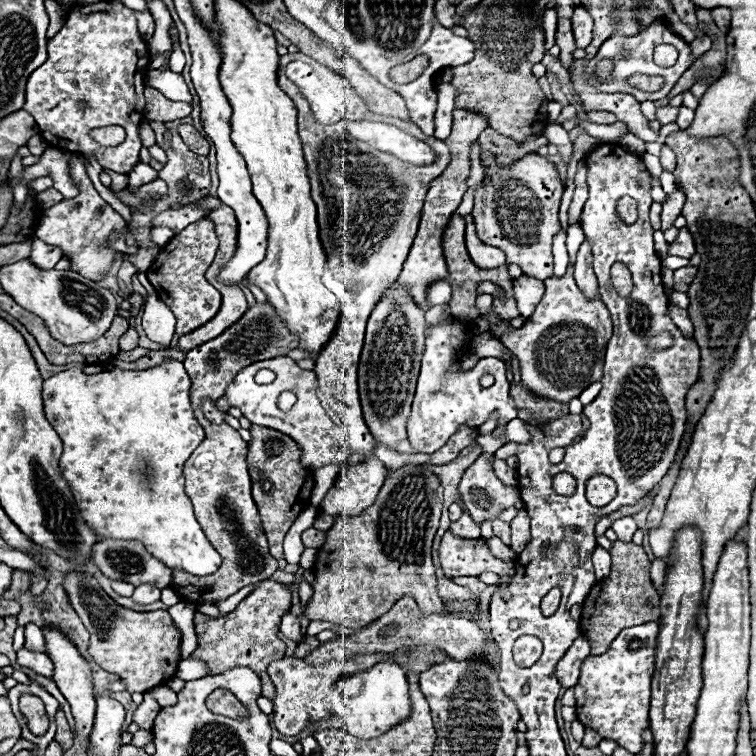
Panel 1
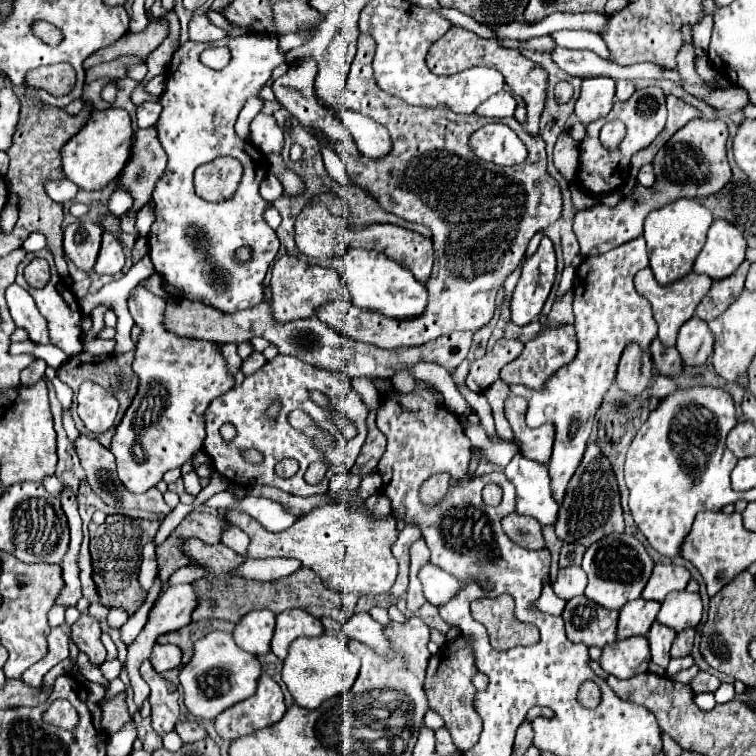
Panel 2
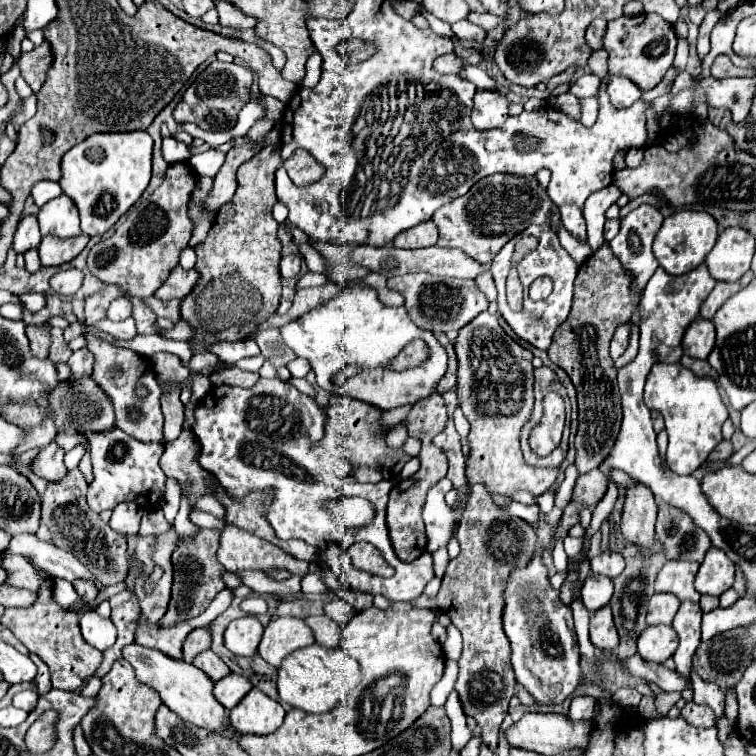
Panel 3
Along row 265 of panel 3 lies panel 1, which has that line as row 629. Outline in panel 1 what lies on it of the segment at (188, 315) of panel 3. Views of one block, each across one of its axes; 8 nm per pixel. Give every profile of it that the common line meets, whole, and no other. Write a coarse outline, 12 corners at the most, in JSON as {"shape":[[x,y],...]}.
{"shape":[[264,580],[238,608],[196,612],[194,658],[210,674],[246,666],[276,698],[266,672],[278,638],[290,586]]}

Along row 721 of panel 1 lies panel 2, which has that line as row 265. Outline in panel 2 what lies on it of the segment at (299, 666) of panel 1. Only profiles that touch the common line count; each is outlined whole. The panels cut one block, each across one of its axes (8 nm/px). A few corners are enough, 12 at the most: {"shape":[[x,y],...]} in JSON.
{"shape":[[282,256],[272,266],[278,322],[344,298],[332,268]]}

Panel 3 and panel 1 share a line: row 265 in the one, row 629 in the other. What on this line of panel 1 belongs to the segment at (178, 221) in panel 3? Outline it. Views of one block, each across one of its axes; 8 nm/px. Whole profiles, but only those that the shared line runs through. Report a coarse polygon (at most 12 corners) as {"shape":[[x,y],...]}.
{"shape":[[86,572],[64,578],[90,656],[146,692],[178,672],[166,610],[116,604]]}

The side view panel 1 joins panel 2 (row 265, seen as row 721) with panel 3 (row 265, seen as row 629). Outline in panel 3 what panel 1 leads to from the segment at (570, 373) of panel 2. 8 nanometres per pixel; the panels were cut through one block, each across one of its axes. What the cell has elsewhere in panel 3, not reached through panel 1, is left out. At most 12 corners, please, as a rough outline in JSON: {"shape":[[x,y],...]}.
{"shape":[[642,204],[620,220],[612,252],[644,288],[658,268],[652,242],[664,216]]}

